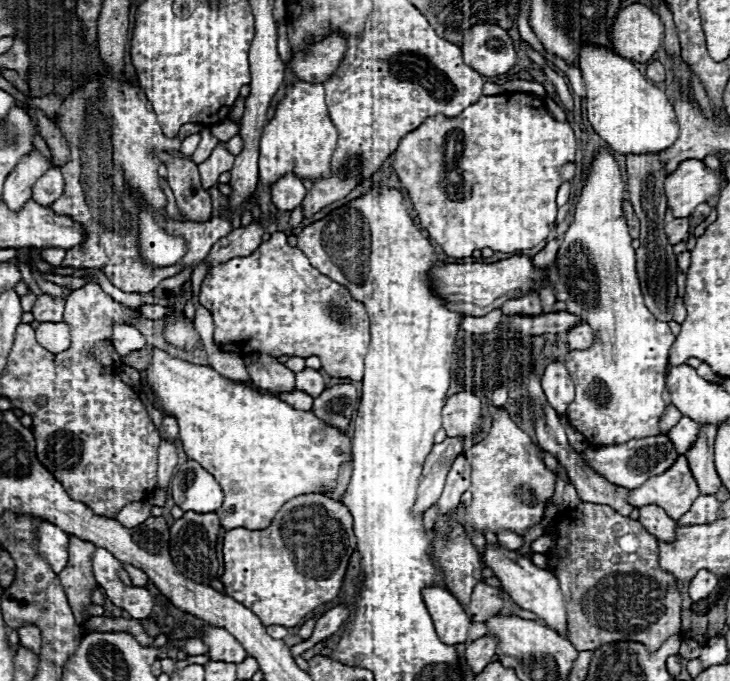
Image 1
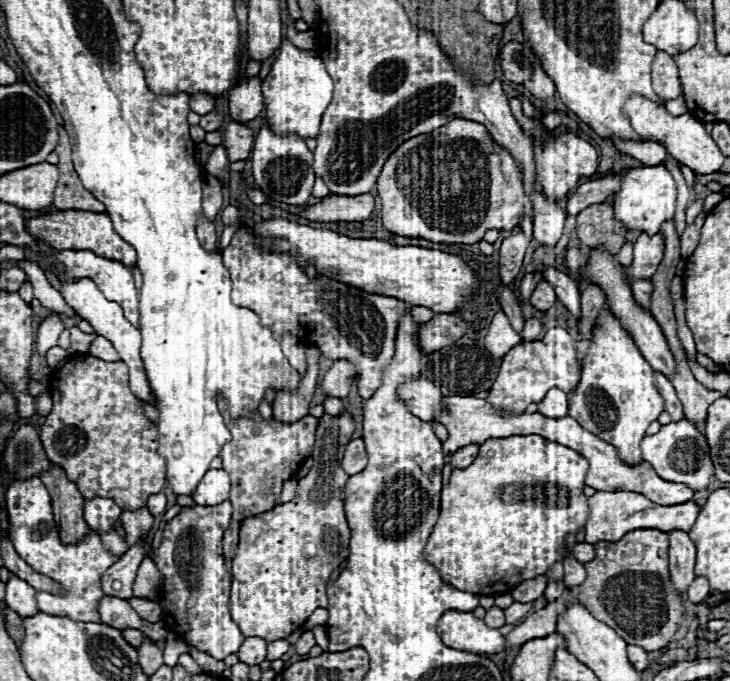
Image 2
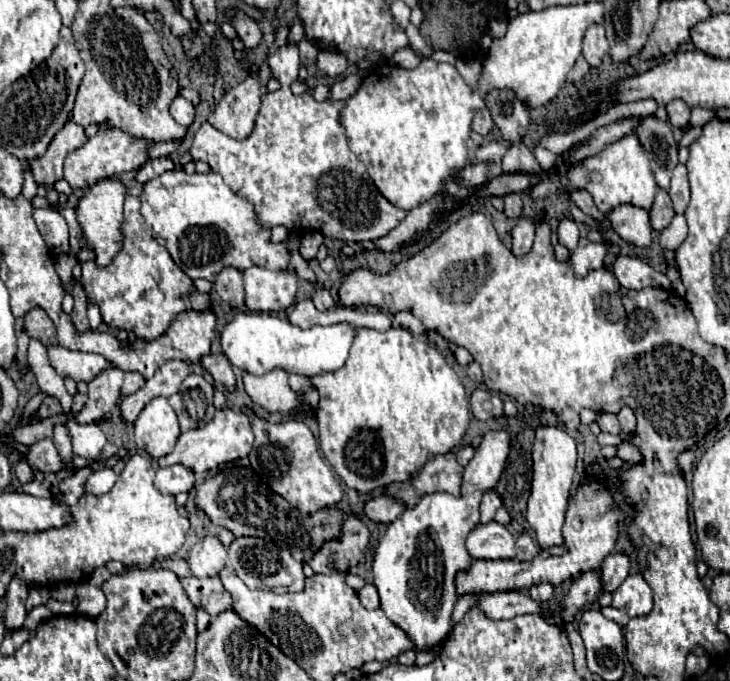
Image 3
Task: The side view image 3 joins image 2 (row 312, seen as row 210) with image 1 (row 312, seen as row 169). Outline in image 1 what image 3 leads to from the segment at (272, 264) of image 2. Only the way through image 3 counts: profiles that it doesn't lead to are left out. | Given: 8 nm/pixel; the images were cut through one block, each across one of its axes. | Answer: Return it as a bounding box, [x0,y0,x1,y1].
[200,232,370,382]

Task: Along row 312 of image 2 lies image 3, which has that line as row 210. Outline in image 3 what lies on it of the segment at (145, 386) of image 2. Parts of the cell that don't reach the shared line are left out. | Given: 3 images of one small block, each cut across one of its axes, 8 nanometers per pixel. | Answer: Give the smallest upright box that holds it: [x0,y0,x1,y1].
[76,178,128,266]

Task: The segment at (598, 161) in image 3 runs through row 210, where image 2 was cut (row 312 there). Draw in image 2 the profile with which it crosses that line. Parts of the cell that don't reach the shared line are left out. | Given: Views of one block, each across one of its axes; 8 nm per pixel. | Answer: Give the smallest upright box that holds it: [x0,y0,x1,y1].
[568,308,664,466]

